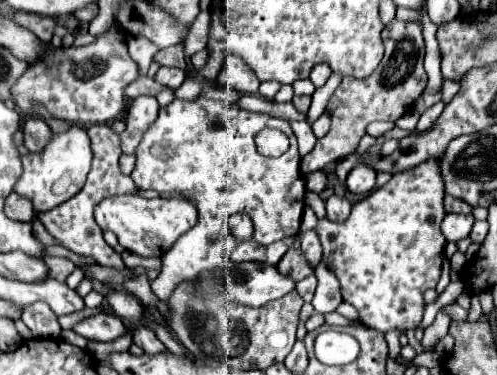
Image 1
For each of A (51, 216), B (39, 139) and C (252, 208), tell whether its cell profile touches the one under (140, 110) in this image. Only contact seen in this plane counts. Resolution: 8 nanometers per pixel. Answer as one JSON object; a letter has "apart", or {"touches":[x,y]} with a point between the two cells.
{"A":{"touches":[120,145]},"B":"apart","C":{"touches":[146,129]}}

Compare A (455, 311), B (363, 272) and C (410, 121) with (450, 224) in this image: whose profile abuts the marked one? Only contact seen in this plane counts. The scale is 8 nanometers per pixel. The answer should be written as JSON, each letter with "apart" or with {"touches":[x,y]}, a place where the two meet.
{"A":"apart","B":{"touches":[440,228]},"C":"apart"}

